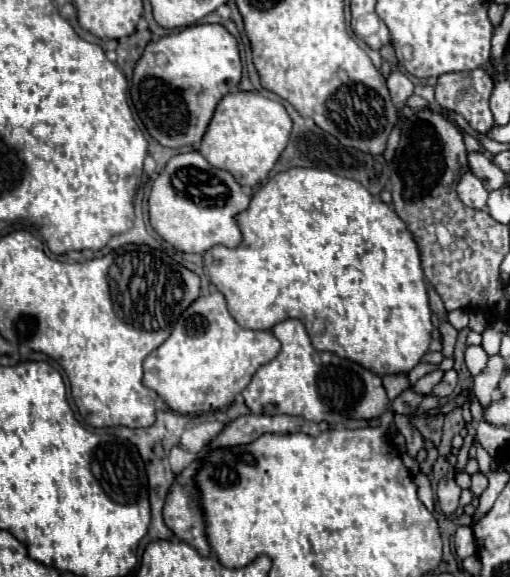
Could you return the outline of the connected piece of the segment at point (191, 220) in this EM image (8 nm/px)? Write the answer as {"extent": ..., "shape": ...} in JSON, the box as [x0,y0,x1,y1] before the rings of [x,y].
{"extent":[149,152,251,254],"shape":[[[199,152],[179,154],[167,162],[167,166],[161,170],[157,180],[153,182],[153,188],[149,194],[149,220],[153,230],[173,248],[189,254],[205,254],[209,248],[217,244],[227,248],[237,248],[241,244],[243,234],[239,232],[237,216],[239,212],[245,212],[249,208],[249,202],[251,198],[243,192],[243,188],[237,184],[231,172],[211,166]]]}

